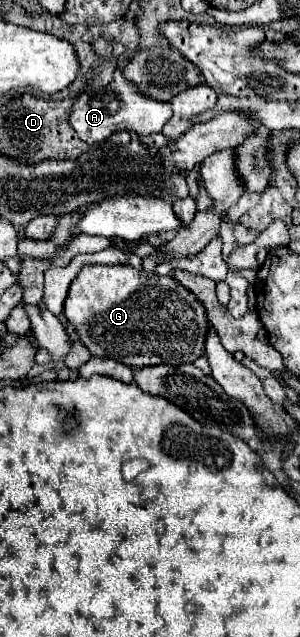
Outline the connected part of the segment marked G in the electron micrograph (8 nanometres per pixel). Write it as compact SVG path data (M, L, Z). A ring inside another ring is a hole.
M86 265L70 285L64 315L92 355L118 359L130 367L182 365L204 355L206 309L170 275L162 277L128 265Z

